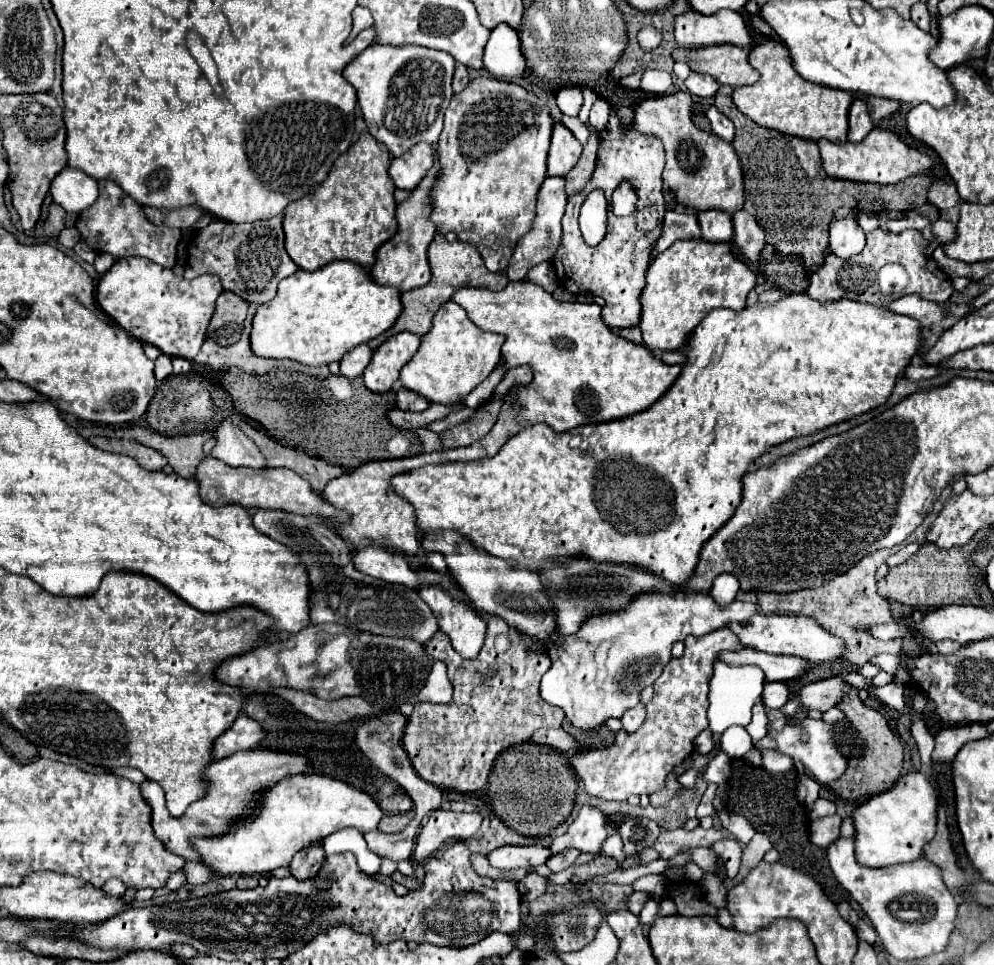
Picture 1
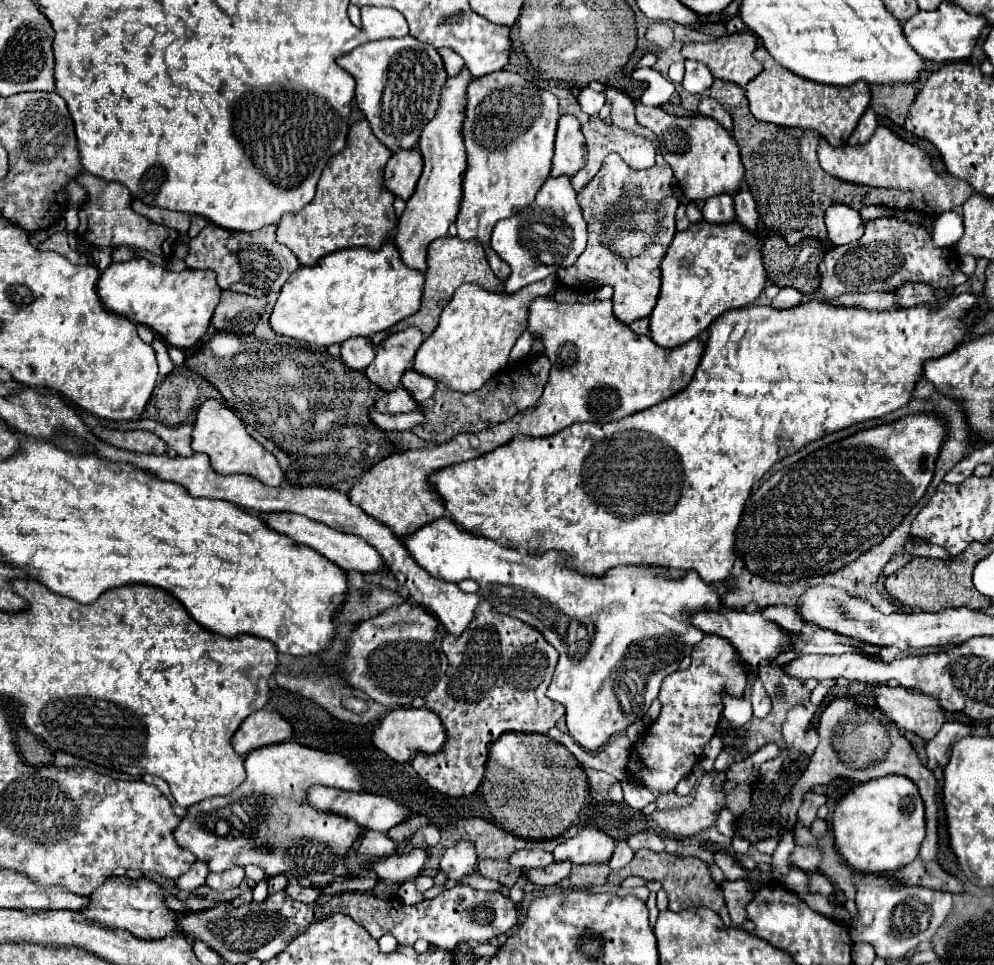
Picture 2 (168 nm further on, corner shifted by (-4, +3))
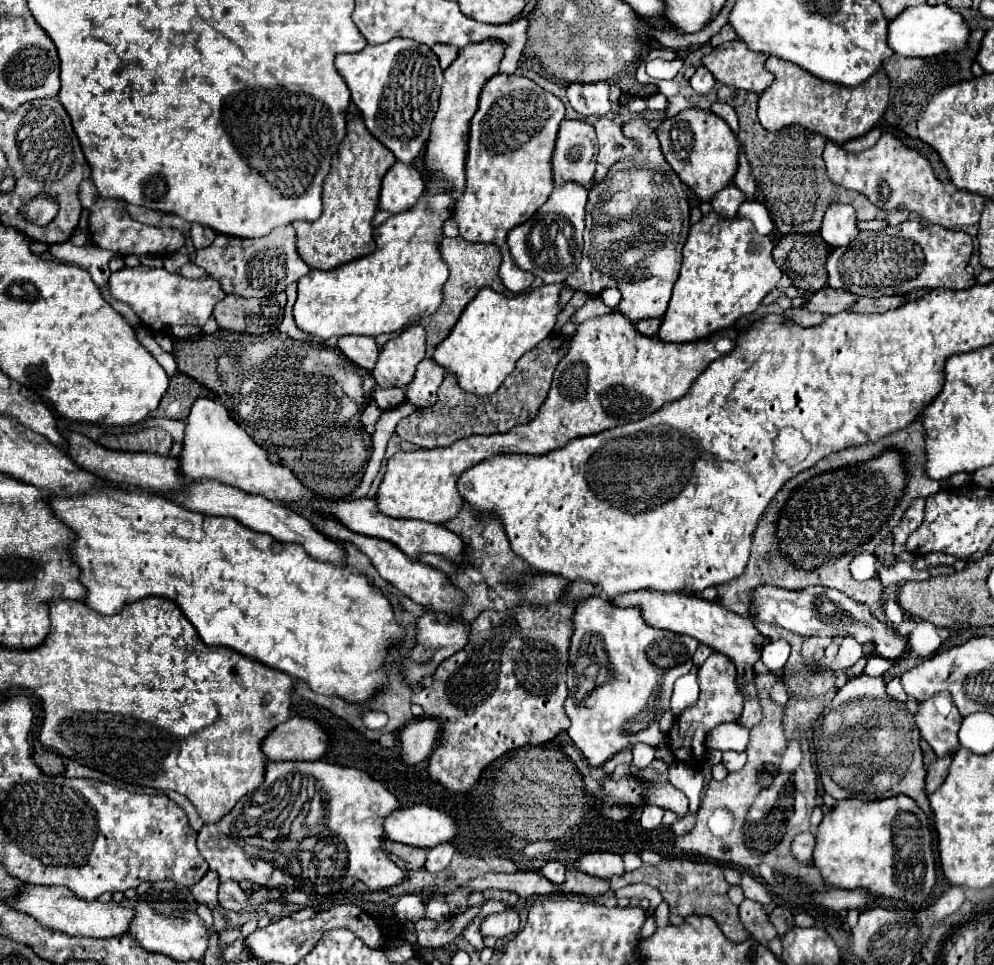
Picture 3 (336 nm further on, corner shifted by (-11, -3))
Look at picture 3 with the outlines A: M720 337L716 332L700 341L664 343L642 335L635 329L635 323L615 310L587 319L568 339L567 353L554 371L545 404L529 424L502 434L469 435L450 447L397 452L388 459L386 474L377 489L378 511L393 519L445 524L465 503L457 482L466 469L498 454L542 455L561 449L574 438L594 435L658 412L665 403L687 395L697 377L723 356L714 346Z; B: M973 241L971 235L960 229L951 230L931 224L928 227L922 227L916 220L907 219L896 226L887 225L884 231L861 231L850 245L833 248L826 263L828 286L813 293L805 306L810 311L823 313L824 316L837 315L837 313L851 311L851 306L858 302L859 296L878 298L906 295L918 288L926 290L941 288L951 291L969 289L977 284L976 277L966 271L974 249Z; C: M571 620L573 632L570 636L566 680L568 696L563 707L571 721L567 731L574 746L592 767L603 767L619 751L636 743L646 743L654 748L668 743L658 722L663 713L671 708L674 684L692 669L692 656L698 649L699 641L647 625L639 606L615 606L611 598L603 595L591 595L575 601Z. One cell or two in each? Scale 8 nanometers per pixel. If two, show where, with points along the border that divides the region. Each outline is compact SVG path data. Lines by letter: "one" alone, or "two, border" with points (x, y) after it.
A: one
B: two, border (828, 286), (841, 288), (859, 295)
C: one

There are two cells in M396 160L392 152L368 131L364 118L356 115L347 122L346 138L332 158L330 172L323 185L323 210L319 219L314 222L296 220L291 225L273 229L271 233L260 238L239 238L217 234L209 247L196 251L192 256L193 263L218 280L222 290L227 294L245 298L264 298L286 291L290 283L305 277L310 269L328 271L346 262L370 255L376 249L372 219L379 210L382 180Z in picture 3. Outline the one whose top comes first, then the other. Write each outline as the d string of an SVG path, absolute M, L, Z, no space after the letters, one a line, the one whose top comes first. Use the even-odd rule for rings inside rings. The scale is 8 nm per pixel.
M356 115L347 122L346 138L338 147L337 153L332 158L330 172L323 185L323 210L320 218L314 222L293 221L295 229L296 249L302 261L311 269L328 271L353 261L365 255L370 255L376 249L372 227L372 219L379 210L380 190L384 175L396 163L396 157L378 139L373 137L364 124L364 118Z
M292 224L273 229L271 233L260 238L217 234L209 247L196 251L192 261L218 280L227 294L245 298L264 298L282 293L290 283L305 277L311 269L298 255Z

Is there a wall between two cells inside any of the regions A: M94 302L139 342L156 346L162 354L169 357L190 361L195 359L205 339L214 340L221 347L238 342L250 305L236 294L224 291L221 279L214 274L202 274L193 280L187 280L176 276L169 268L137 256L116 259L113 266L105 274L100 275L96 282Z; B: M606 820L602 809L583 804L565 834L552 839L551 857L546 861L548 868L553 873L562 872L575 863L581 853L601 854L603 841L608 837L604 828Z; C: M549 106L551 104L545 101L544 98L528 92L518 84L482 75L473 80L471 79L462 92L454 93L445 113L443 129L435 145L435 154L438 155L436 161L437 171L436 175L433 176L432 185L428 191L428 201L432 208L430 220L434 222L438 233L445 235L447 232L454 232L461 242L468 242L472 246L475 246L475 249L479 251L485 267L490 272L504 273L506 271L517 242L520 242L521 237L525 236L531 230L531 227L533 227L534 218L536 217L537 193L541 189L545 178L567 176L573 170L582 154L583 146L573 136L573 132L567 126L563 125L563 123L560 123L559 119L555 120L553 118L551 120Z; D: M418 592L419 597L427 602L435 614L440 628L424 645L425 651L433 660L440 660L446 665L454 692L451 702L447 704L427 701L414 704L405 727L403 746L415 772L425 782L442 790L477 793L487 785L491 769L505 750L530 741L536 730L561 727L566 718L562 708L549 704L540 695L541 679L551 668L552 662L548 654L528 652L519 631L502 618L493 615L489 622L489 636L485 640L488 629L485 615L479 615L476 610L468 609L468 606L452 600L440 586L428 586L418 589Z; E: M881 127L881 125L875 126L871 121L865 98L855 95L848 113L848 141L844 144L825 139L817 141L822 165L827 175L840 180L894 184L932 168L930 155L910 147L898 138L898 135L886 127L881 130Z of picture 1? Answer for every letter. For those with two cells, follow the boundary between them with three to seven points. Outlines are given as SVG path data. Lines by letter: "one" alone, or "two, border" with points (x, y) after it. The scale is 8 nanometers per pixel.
A: two, border (224, 291), (216, 298), (213, 313), (206, 327), (206, 338)
B: two, border (581, 852), (574, 847), (568, 847), (551, 855)
C: two, border (555, 120), (551, 128), (547, 151), (546, 173), (548, 176)
D: two, border (439, 631), (442, 631), (449, 638), (452, 647), (467, 659), (478, 655), (485, 640)
E: two, border (874, 125), (859, 141), (848, 141)

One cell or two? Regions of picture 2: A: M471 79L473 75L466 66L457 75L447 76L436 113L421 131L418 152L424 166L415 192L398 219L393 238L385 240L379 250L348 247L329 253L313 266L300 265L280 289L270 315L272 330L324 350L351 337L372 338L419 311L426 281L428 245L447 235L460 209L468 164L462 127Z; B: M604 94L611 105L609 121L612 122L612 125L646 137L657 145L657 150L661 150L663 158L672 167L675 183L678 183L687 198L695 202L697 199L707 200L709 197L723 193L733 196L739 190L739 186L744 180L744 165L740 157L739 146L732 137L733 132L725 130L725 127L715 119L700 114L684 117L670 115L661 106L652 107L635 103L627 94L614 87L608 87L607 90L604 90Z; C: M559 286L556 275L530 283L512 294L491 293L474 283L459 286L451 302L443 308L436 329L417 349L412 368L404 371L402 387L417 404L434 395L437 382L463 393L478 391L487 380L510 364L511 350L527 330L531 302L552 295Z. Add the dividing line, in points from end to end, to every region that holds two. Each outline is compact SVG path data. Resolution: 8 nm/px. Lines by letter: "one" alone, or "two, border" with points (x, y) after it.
A: two, border (393, 238), (400, 258), (407, 265), (424, 272)
B: two, border (636, 103), (634, 106), (636, 120), (656, 137), (657, 144)
C: two, border (411, 368), (420, 371), (426, 376), (430, 376), (436, 382)

